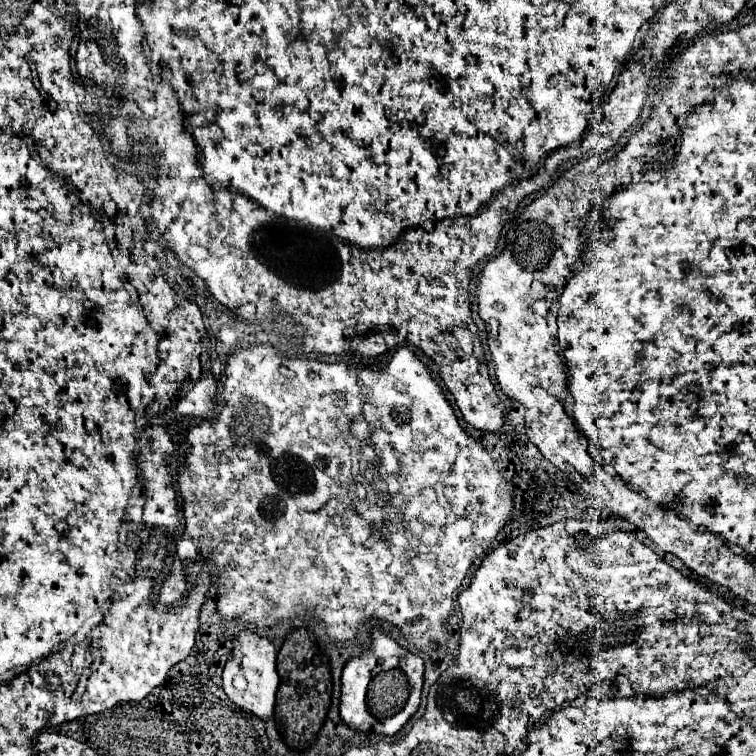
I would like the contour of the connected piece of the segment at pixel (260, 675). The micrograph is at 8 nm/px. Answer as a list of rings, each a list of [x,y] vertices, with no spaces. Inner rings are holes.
[[[242,630],[232,640],[232,656],[224,666],[224,692],[226,696],[244,712],[252,712],[260,718],[270,718],[274,712],[276,692],[280,686],[280,678],[276,672],[276,646],[274,638],[260,636],[250,630]]]

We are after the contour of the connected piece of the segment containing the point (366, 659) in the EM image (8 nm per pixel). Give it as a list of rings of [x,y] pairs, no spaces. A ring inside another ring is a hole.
[[[382,628],[370,630],[370,646],[360,656],[348,660],[342,672],[342,720],[362,732],[374,730],[378,734],[396,734],[420,706],[420,692],[424,682],[424,660],[400,646]]]

